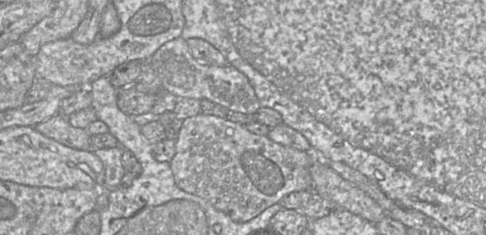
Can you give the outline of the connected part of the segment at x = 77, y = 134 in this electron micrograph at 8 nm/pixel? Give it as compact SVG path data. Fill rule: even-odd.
M57 114L34 127L44 136L60 144L83 151L92 151L87 129L73 127L67 117Z

